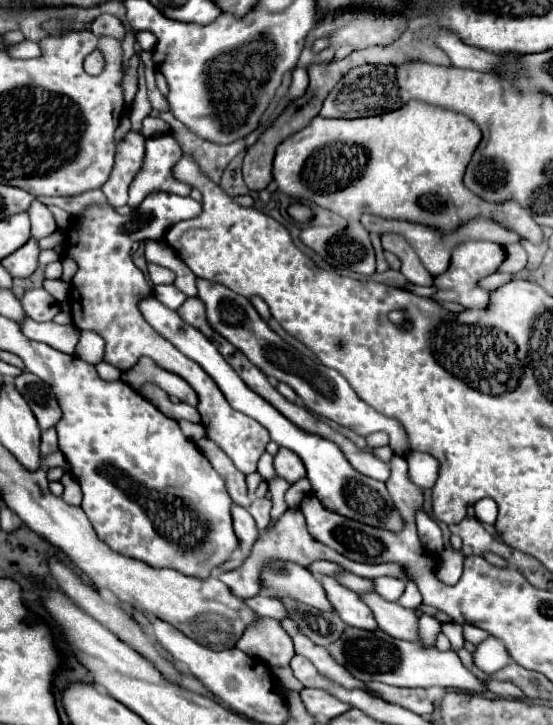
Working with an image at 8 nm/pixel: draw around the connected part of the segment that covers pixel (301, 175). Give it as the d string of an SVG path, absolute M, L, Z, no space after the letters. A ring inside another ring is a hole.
M408 102L406 106L372 118L358 120L328 120L316 116L304 130L290 136L276 150L272 176L276 188L284 196L314 196L320 198L320 208L326 208L334 214L340 214L348 220L346 228L306 228L300 232L300 240L318 254L326 264L338 270L356 272L362 276L372 276L376 262L374 250L368 240L366 230L360 226L362 214L374 214L380 218L398 218L406 222L420 222L424 226L434 226L438 234L450 234L458 226L466 224L474 218L488 218L488 202L474 196L462 184L462 176L466 164L470 162L472 152L480 142L478 126L466 118L464 114L454 114L448 110L440 110L436 106L428 106L424 102ZM392 154L404 156L402 166L392 164Z

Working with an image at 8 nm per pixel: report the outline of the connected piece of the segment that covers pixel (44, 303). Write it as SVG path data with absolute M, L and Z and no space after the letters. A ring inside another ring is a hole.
M44 288L28 290L20 302L26 316L36 322L50 322L60 312L60 304Z

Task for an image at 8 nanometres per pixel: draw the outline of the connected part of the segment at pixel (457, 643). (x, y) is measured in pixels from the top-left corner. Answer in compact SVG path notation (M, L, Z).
M456 622L442 624L442 632L449 639L452 650L457 651L464 646L465 640L463 638L462 625Z

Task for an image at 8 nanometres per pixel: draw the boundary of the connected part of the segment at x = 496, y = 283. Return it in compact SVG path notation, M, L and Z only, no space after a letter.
M494 273L481 280L480 286L487 290L494 290L506 282L509 282L513 277L513 274Z

